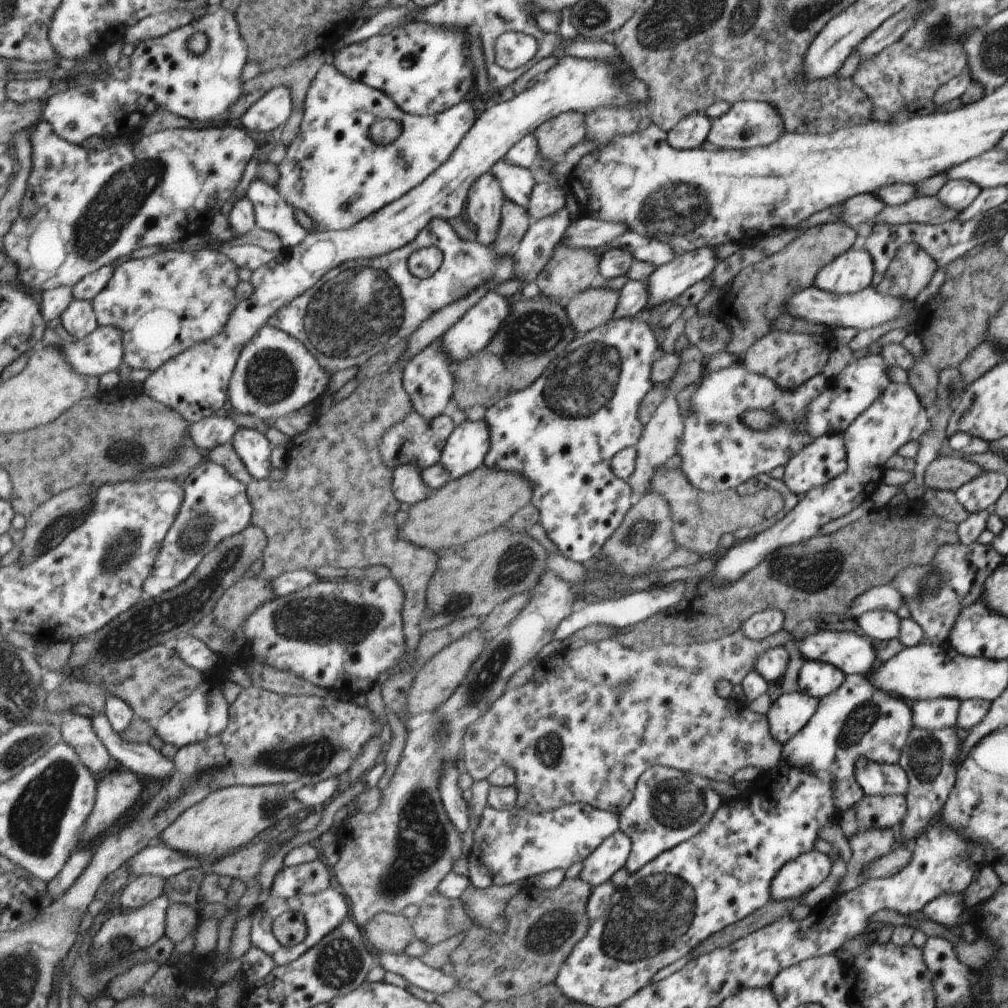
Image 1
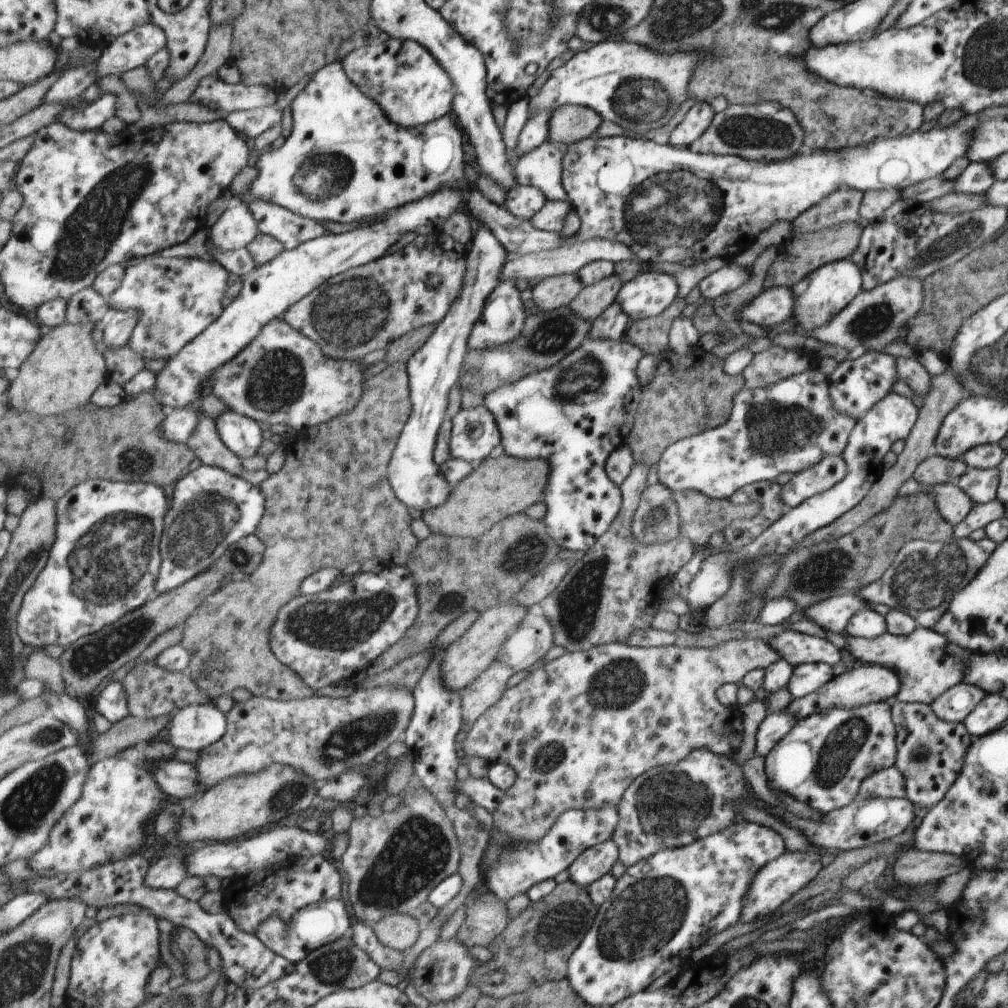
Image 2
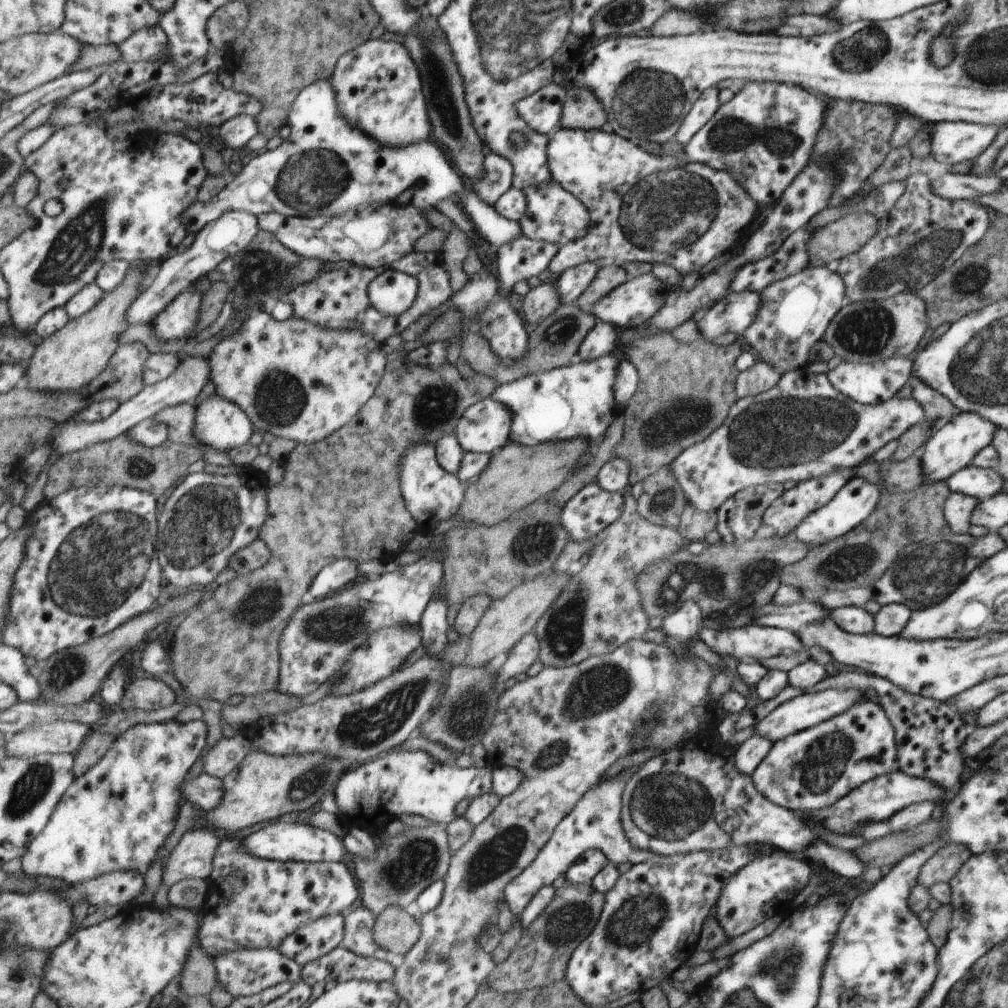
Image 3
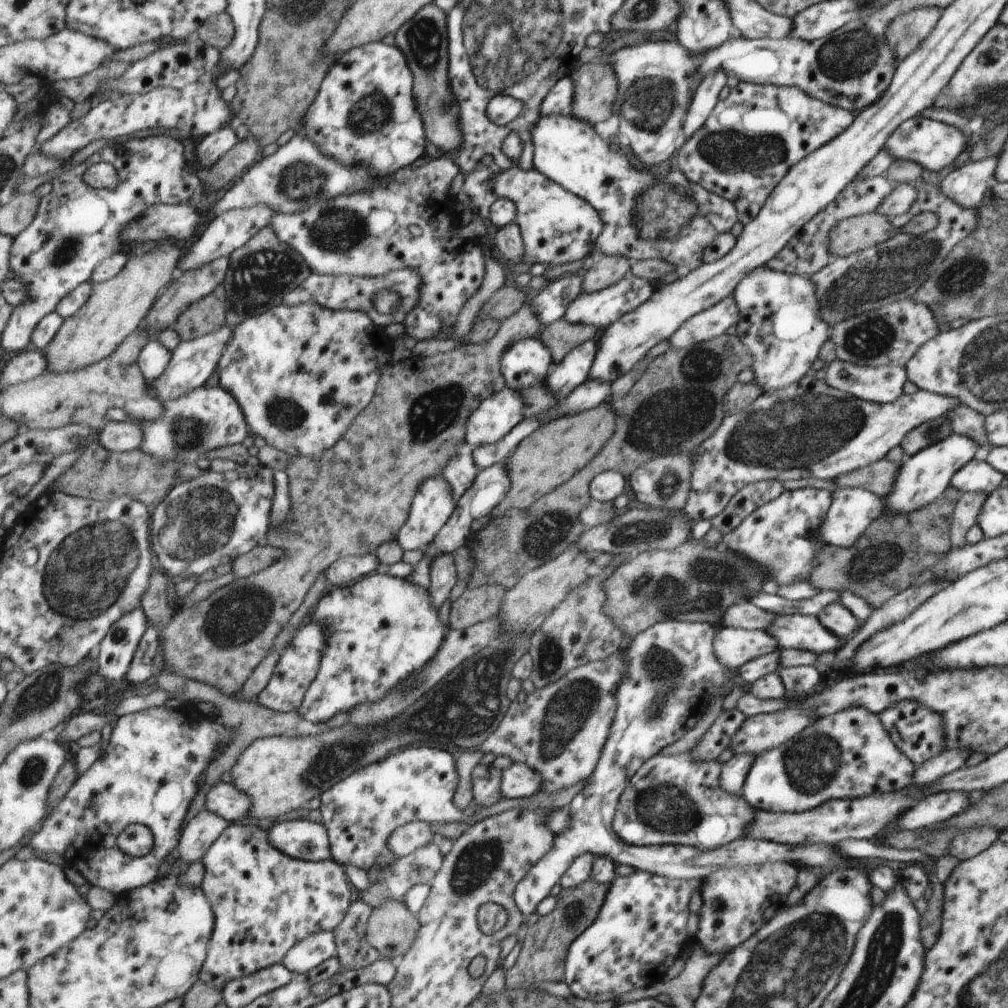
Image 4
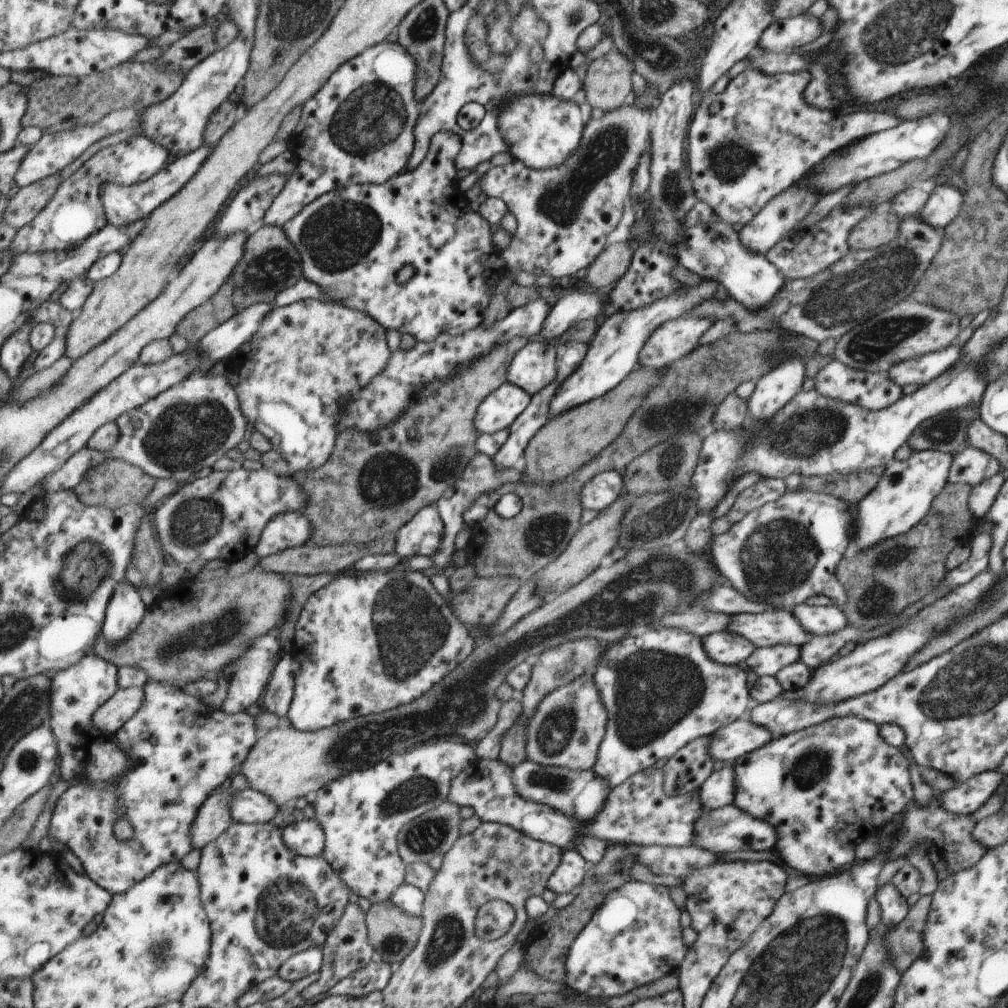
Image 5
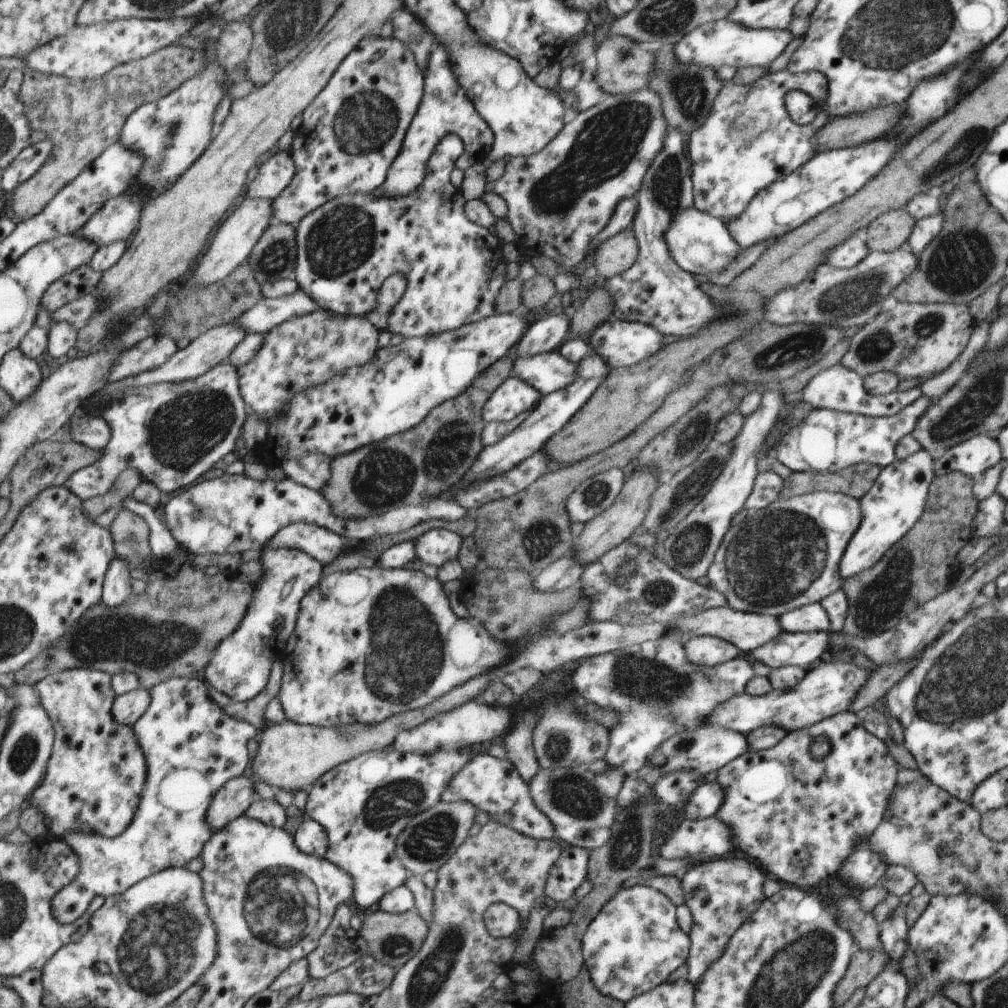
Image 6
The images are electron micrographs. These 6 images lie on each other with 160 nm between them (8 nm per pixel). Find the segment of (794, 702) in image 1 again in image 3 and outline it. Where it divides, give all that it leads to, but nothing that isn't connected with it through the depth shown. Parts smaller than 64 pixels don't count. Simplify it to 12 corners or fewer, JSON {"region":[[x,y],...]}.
{"region":[[751,736],[733,752],[735,768],[751,775],[770,752],[769,738]]}

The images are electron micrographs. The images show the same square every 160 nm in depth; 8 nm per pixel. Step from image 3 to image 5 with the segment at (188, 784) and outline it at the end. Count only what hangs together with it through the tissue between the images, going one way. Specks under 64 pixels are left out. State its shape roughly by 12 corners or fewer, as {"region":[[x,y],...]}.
{"region":[[250,787],[232,793],[237,823],[271,823],[279,805]]}

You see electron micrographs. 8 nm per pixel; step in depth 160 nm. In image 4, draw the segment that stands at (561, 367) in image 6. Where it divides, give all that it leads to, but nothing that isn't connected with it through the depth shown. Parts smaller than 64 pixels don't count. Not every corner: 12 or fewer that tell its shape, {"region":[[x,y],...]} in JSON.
{"region":[[517,340],[503,352],[508,387],[547,381],[541,340]]}

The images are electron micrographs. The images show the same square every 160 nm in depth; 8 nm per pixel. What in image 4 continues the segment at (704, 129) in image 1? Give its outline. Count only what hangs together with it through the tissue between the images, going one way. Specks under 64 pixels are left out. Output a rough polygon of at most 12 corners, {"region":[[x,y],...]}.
{"region":[[723,72],[699,82],[683,120],[687,140],[701,127],[726,86]]}

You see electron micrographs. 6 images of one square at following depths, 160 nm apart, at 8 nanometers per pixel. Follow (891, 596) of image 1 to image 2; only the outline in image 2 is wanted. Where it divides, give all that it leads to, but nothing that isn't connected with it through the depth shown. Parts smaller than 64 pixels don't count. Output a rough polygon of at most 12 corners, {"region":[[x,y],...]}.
{"region":[[848,592],[802,612],[825,633],[839,634],[859,610],[859,594]]}

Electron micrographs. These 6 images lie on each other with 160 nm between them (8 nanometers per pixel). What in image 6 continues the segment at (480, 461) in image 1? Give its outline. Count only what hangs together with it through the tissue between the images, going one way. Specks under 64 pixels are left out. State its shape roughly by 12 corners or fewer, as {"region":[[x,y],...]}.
{"region":[[512,376],[483,406],[488,424],[529,414],[542,394]]}

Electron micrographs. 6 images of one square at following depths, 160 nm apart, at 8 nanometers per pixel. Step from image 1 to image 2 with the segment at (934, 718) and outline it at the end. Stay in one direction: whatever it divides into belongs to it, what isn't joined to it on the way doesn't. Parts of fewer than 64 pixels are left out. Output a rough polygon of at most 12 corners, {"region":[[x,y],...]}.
{"region":[[961,682],[929,704],[943,721],[962,722],[985,692]]}

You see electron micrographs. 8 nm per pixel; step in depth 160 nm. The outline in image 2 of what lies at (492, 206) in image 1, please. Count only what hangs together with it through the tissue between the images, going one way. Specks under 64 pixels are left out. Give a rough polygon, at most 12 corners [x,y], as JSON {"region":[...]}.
{"region":[[480,224],[463,294],[405,364],[414,414],[389,478],[409,508],[453,487],[433,454],[469,336],[507,256]]}

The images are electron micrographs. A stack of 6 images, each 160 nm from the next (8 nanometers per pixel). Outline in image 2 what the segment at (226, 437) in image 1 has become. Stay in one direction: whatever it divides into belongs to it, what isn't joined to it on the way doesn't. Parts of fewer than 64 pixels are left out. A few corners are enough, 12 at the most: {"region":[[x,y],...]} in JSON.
{"region":[[192,408],[169,409],[163,436],[187,443],[195,434],[199,414]]}

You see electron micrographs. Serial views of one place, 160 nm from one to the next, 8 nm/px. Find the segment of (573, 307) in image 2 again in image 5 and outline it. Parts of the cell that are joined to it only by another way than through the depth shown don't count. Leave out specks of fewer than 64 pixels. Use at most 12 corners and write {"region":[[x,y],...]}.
{"region":[[627,241],[607,246],[583,282],[598,290],[621,280],[629,266]]}

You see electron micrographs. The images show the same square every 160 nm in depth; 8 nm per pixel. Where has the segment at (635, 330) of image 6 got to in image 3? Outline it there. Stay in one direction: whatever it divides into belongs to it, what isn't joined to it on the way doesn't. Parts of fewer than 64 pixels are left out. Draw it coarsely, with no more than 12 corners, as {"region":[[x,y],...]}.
{"region":[[727,291],[695,318],[702,338],[743,334],[759,314],[757,292]]}

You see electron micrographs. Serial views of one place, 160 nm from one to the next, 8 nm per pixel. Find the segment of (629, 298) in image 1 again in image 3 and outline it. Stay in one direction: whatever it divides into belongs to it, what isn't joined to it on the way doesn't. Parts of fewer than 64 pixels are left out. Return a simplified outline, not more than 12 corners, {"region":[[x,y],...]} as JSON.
{"region":[[598,320],[579,346],[579,361],[616,352],[618,328]]}

